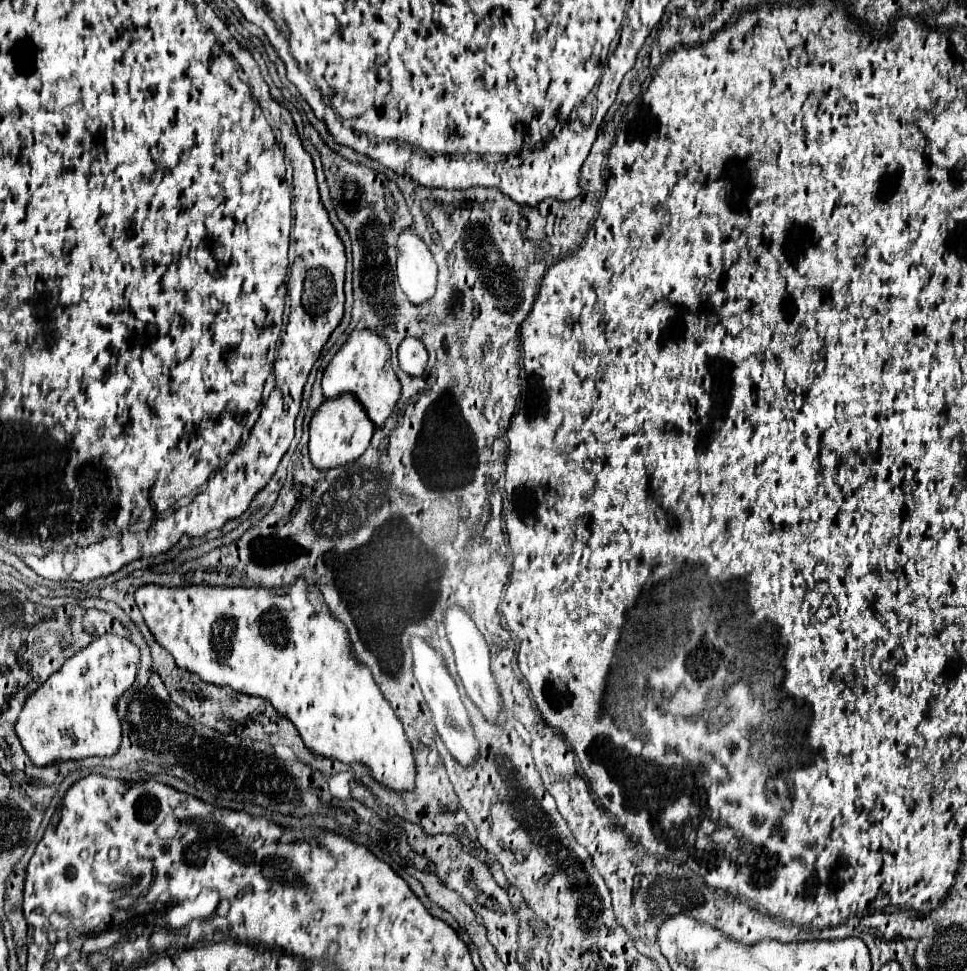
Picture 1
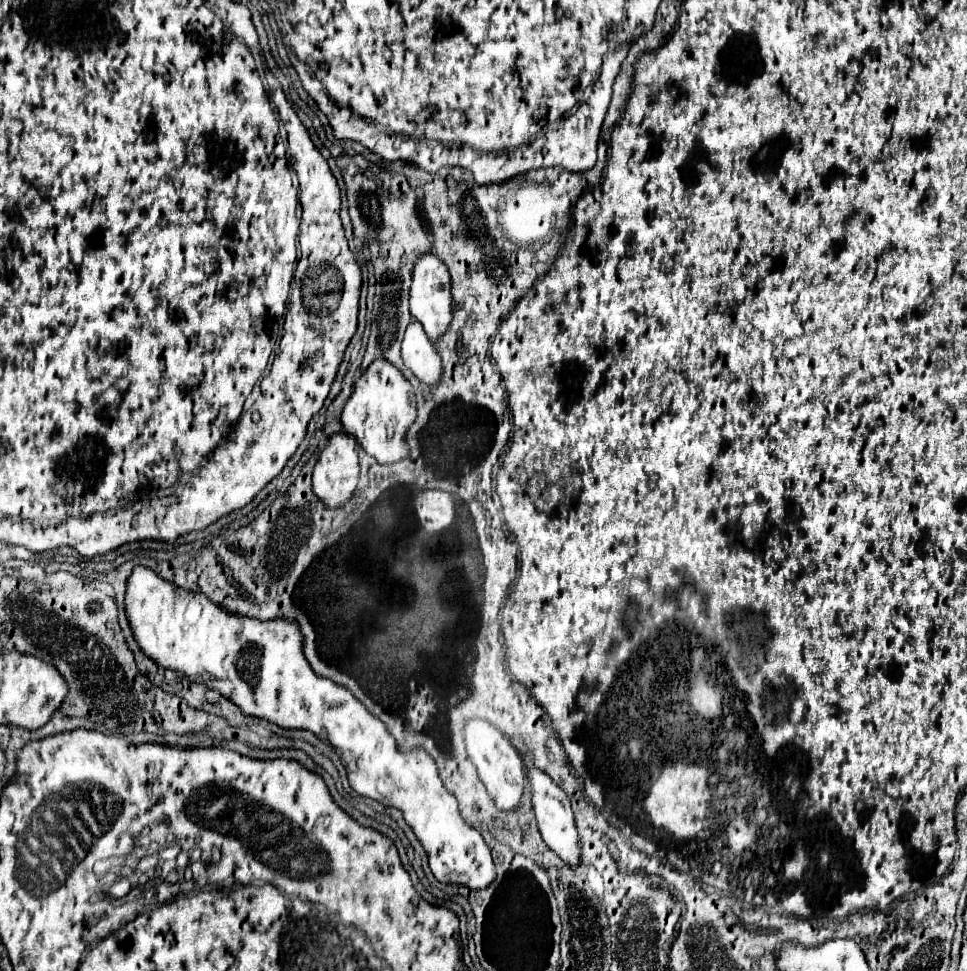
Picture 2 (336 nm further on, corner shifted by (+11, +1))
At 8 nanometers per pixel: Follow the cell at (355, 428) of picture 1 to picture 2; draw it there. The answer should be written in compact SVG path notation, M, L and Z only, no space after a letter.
M334 434L330 436L328 444L324 446L324 450L320 452L320 458L316 462L314 474L312 474L312 484L314 484L314 494L318 496L318 500L334 510L334 508L342 508L354 494L356 484L358 484L358 452L356 452L356 438L350 434Z

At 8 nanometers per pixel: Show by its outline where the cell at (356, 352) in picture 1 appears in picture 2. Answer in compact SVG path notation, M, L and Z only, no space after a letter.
M374 360L368 370L356 380L356 390L342 410L342 424L348 434L356 436L358 444L378 460L378 464L394 464L410 456L404 448L404 436L416 420L416 394L404 374L388 360Z

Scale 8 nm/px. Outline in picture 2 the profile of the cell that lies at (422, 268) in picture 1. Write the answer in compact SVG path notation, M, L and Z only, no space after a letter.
M424 254L418 258L412 276L410 288L410 312L424 326L428 338L432 342L440 340L452 322L452 294L450 294L450 272L444 262L440 262L434 254Z

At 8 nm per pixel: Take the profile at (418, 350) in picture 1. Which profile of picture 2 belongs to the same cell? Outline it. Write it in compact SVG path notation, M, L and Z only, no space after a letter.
M412 322L408 326L402 342L402 358L404 358L404 366L410 368L424 384L436 386L440 382L442 358L434 342L426 336L420 322Z

